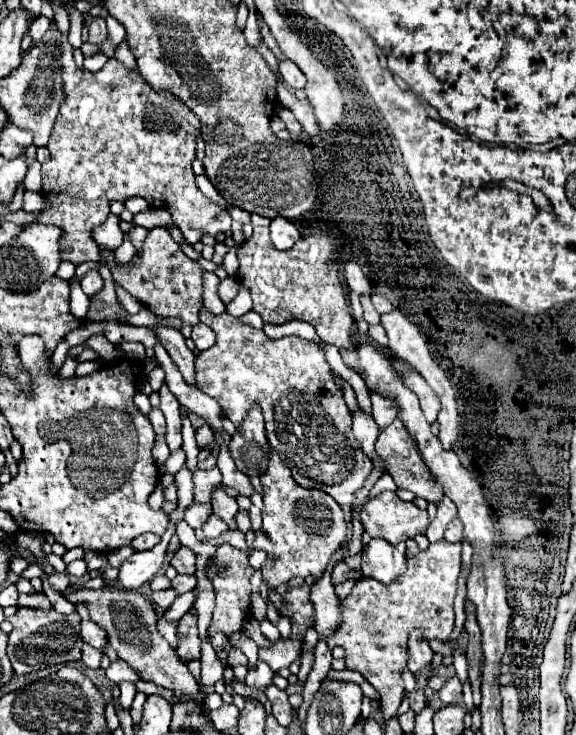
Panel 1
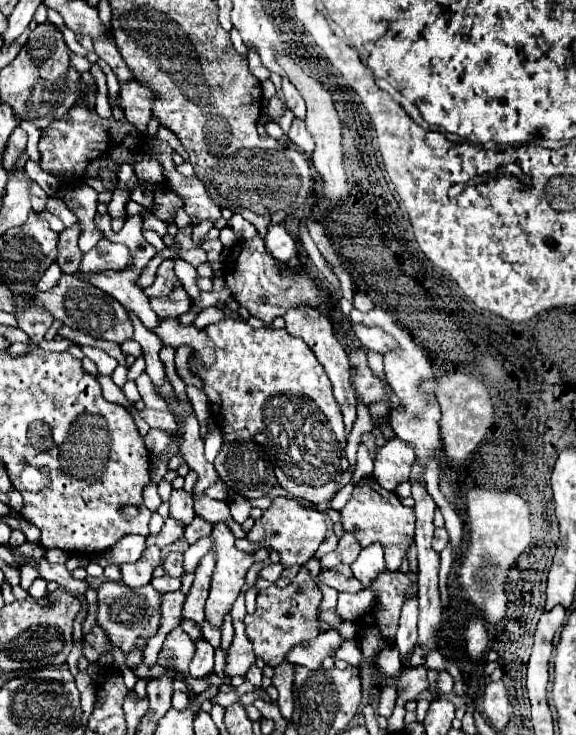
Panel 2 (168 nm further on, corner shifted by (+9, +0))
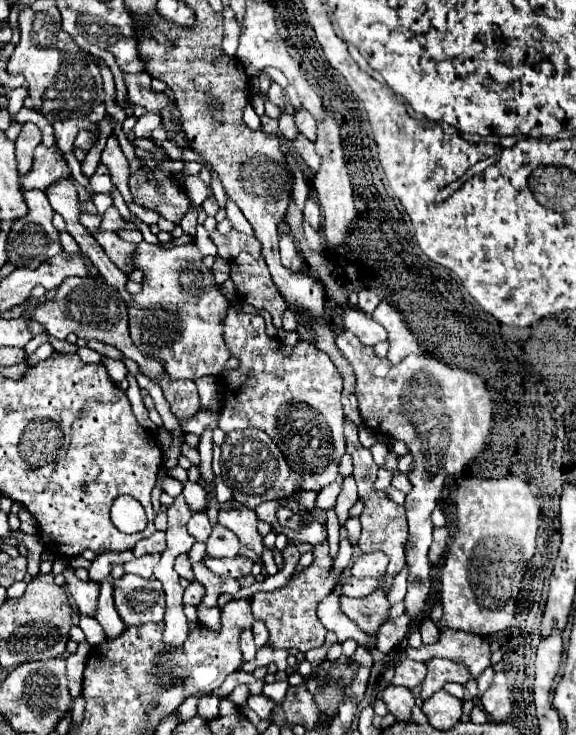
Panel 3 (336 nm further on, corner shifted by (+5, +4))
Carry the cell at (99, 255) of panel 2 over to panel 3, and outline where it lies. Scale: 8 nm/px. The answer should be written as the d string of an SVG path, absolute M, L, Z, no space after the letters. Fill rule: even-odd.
M140 242L134 254L134 266L136 270L144 272L144 288L140 292L140 296L132 298L132 304L128 304L128 318L130 318L130 334L134 344L144 352L154 356L170 374L170 378L174 380L196 380L202 376L218 376L224 370L224 364L230 358L230 350L224 344L222 338L222 318L228 310L228 300L222 296L220 286L216 286L212 272L202 266L202 254L198 252L196 244L184 244L184 246L174 246L174 248L162 248L158 244L148 244L148 242ZM194 262L200 272L204 274L204 282L200 288L190 286L190 290L182 288L182 284L178 282L178 272L188 264Z

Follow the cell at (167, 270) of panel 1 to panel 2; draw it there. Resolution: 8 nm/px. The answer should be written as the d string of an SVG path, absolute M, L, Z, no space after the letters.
M176 288L168 298L152 298L150 306L160 318L176 318L190 310L190 296L184 288Z

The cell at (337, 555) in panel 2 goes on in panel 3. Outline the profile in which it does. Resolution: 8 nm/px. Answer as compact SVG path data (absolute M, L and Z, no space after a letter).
M348 518L346 524L344 524L344 528L348 532L350 544L356 548L358 546L358 538L360 538L360 522L358 522L358 518Z

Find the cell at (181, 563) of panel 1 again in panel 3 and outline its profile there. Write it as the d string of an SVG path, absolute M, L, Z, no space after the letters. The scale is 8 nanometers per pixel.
M180 554L180 558L176 558L176 564L174 564L174 570L186 578L186 580L194 580L194 572L192 572L192 566L190 566L190 560L188 560L188 554Z

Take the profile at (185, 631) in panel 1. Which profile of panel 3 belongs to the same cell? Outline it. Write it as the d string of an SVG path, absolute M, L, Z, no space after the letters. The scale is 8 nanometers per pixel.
M220 524L214 526L206 544L208 544L208 556L212 556L212 558L224 558L224 556L232 558L232 556L240 554L240 548L244 548L244 544L238 540L238 536Z

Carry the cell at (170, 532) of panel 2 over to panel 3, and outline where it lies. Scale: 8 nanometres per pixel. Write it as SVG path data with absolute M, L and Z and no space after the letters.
M154 532L150 538L144 538L134 546L134 556L162 552L164 546L166 546L166 534L164 532Z

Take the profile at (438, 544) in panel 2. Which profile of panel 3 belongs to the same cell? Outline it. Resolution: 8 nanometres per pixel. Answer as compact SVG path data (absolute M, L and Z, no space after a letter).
M434 528L434 542L430 546L430 562L436 564L440 560L440 556L444 554L448 546L448 530L446 528Z

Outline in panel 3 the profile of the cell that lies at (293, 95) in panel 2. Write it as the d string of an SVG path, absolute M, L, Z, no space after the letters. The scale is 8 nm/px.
M306 108L296 110L296 112L294 112L294 120L296 120L298 130L300 130L306 138L316 140L316 120L314 120L314 116L312 116Z

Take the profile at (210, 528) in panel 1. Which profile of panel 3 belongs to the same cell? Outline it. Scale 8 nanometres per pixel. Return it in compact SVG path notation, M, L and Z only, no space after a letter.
M200 512L200 514L194 514L188 522L188 532L190 536L194 536L198 542L206 542L210 532L212 532L212 526L208 522L208 516L206 512Z

